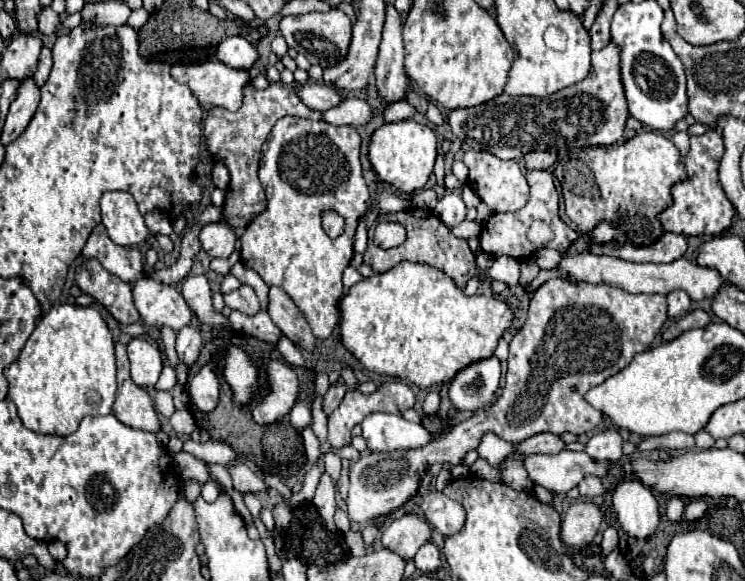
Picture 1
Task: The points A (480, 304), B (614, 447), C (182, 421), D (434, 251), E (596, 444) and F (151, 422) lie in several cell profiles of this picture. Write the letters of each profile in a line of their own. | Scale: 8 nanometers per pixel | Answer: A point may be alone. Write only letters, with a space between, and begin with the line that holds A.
A
B E
C
D
F

